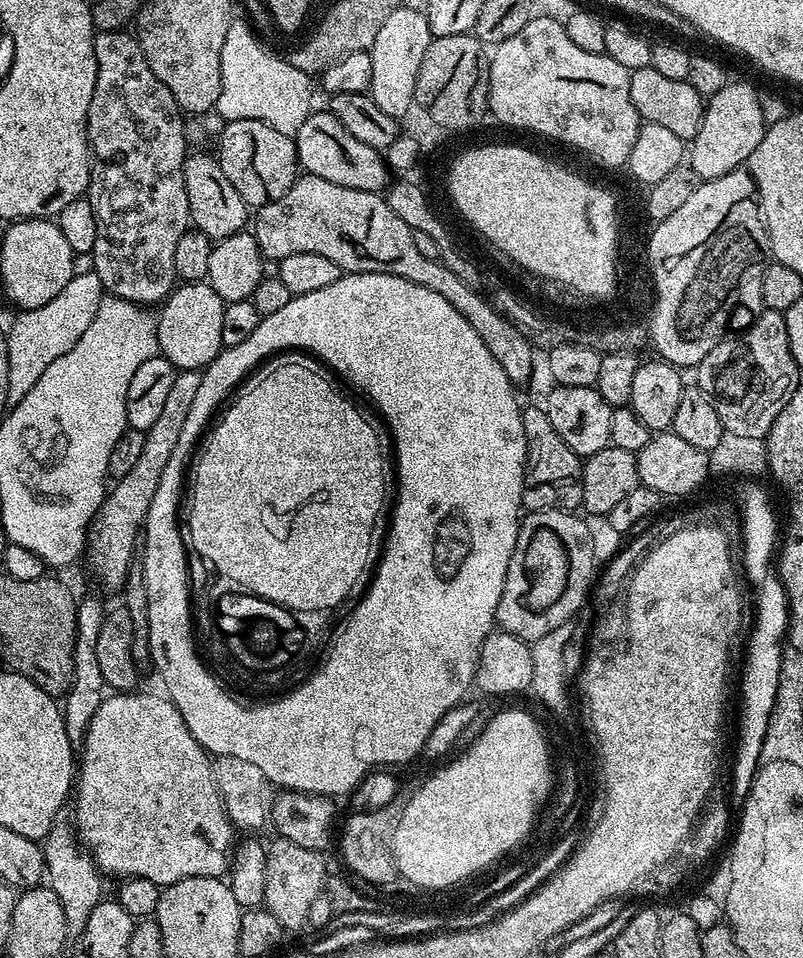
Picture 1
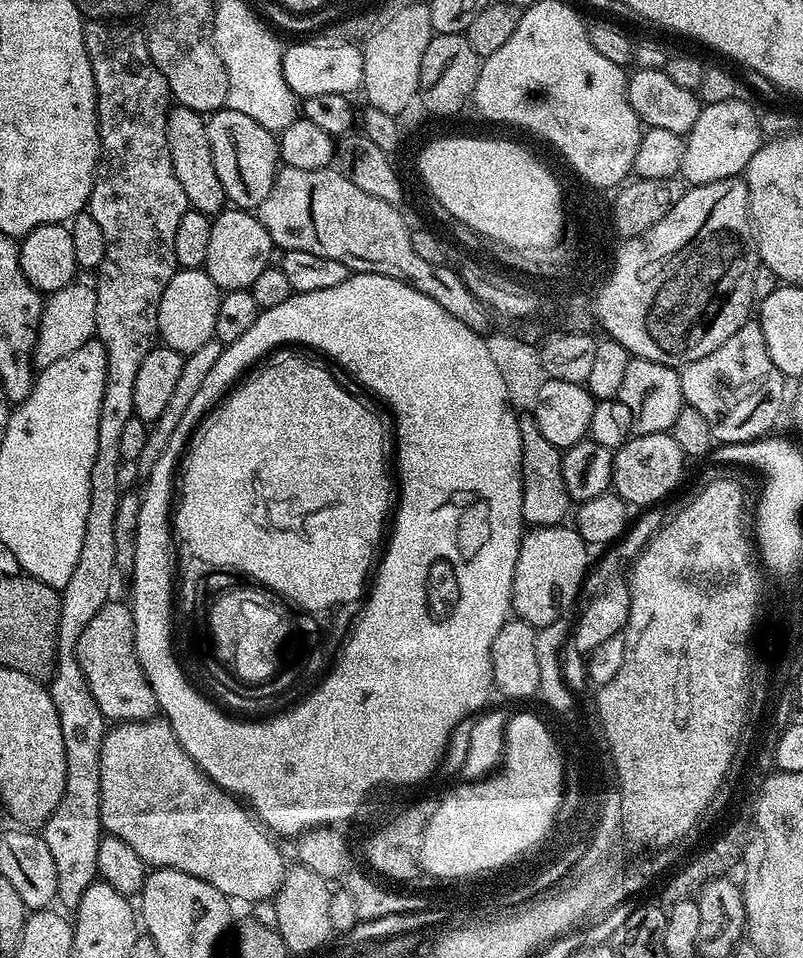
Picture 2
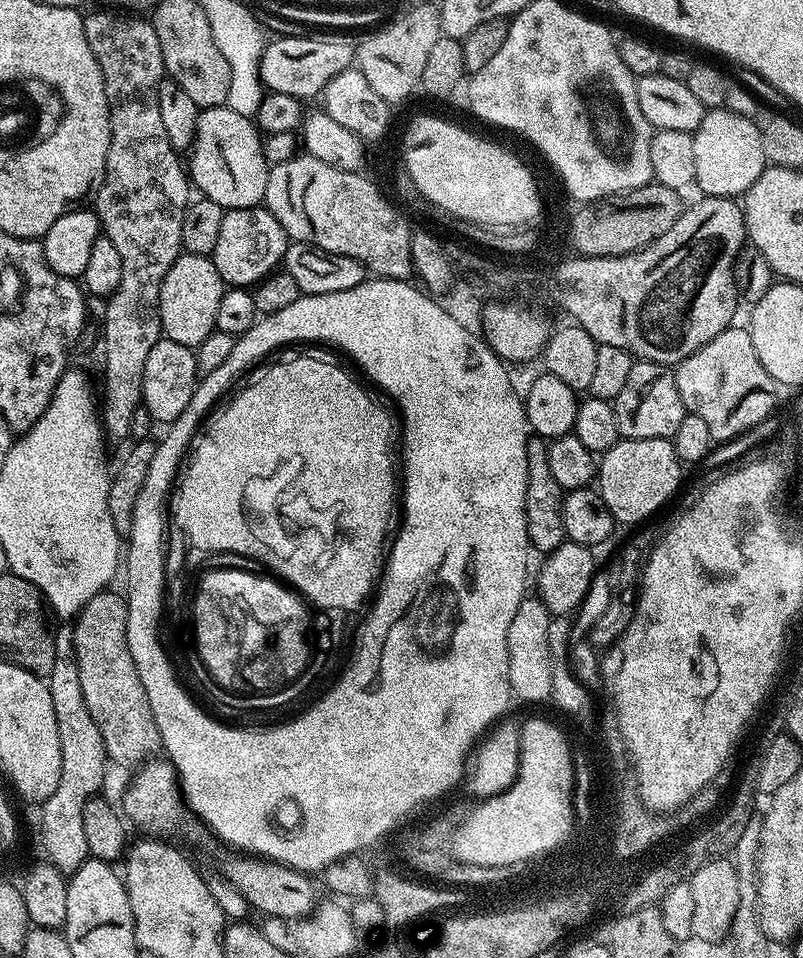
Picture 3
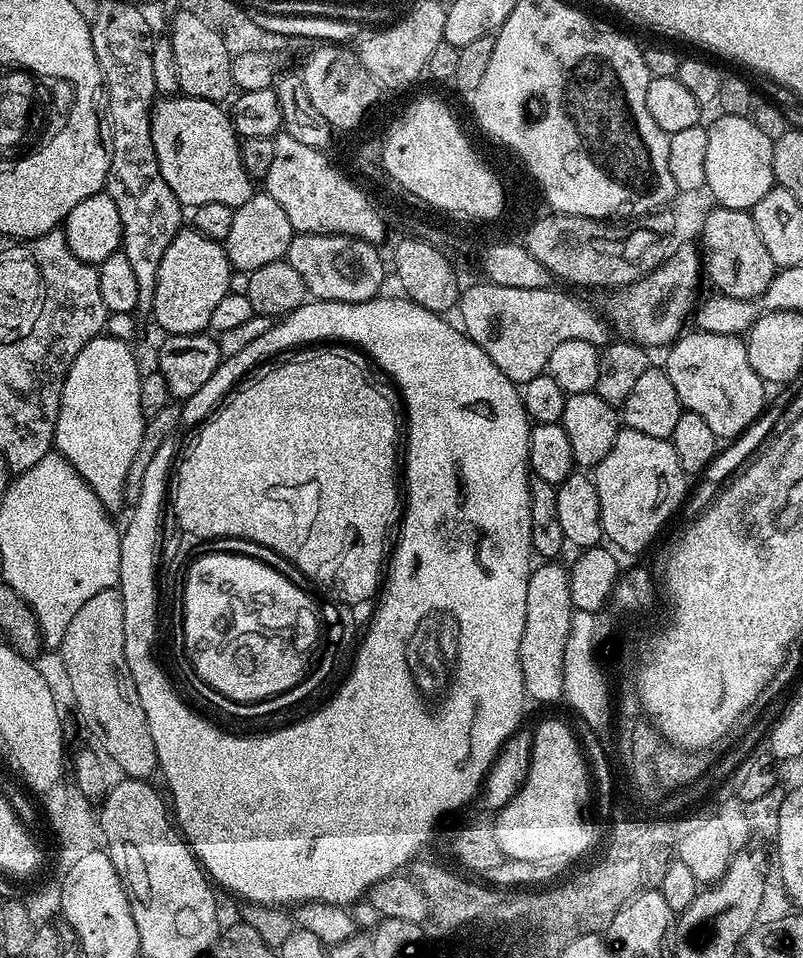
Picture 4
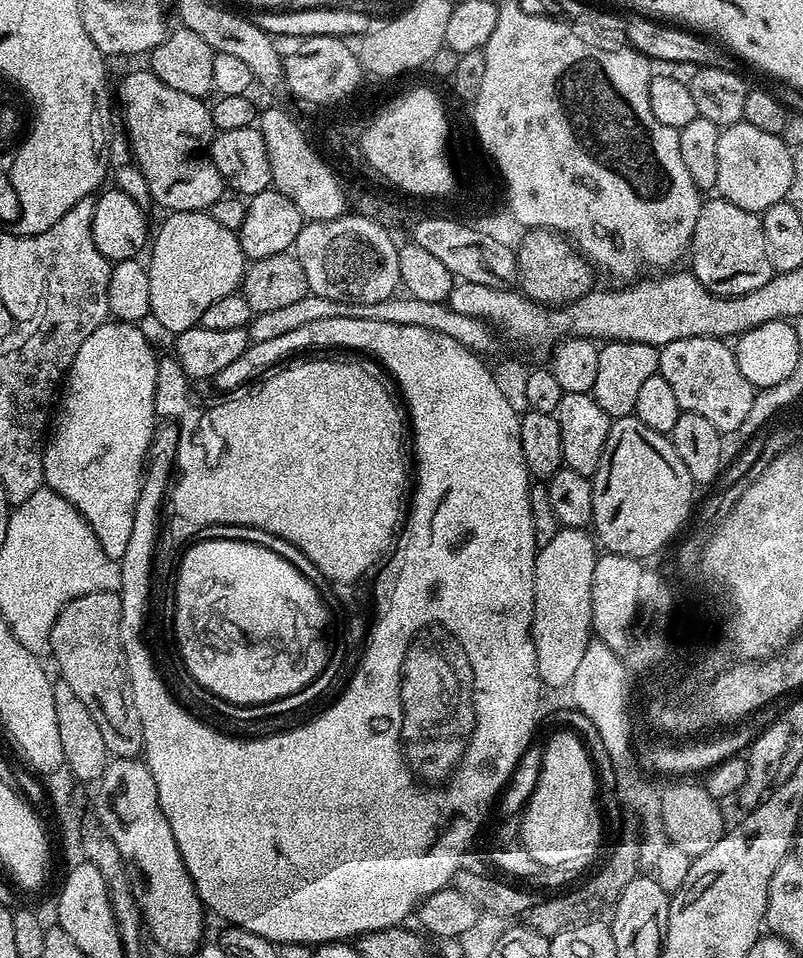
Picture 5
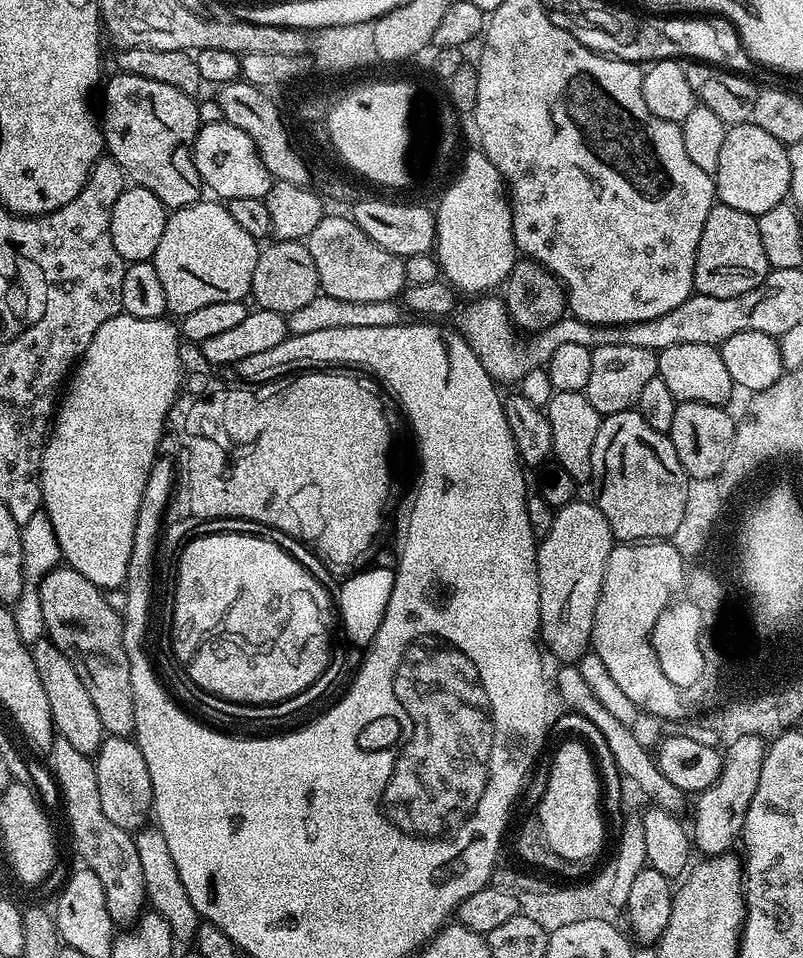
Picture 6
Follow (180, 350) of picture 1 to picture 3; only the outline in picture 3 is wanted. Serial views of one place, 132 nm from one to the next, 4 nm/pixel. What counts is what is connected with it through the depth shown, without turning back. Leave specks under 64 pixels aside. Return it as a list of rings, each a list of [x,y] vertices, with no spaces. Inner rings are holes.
[[[181,254],[166,270],[166,278],[160,287],[160,330],[167,339],[182,342],[182,346],[197,349],[200,343],[216,331],[218,302],[226,285],[218,274],[212,259],[206,256]]]

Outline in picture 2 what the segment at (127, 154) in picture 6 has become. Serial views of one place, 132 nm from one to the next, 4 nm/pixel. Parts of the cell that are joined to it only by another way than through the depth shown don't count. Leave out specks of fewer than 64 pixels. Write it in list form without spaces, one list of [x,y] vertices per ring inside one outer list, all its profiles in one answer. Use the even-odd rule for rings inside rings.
[[[226,106],[211,113],[206,123],[214,170],[218,170],[227,203],[245,210],[259,209],[266,194],[270,194],[270,186],[274,186],[274,178],[281,167],[277,137],[258,126],[254,118],[238,114],[238,110],[230,110]]]

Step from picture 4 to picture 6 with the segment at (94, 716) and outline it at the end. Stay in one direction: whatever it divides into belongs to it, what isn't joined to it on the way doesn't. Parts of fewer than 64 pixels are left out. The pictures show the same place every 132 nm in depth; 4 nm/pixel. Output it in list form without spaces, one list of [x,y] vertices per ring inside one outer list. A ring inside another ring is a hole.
[[[57,566],[48,572],[39,581],[38,591],[47,639],[52,640],[54,646],[58,646],[58,650],[62,650],[66,658],[70,658],[74,670],[78,670],[78,678],[82,678],[90,699],[94,701],[94,707],[98,709],[98,718],[102,718],[105,733],[110,736],[131,737],[136,730],[134,690],[130,686],[130,658],[126,658],[121,613],[116,612],[110,602],[106,602],[104,592],[94,586],[90,578],[82,578],[78,570],[67,566]]]

